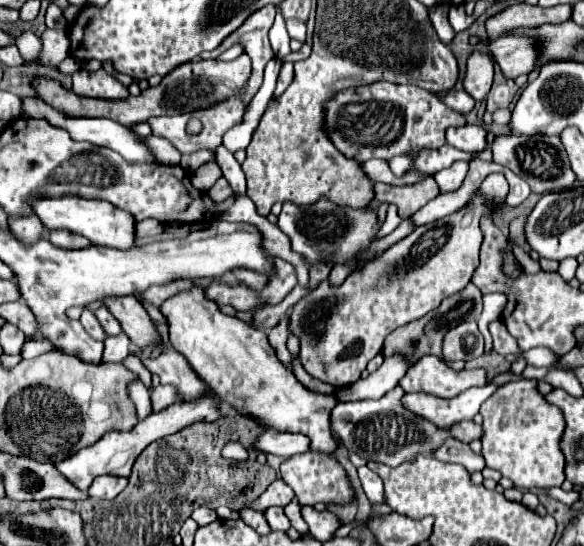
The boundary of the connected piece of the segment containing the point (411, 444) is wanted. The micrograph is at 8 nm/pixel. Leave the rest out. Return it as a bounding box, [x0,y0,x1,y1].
[332,387,484,467]

